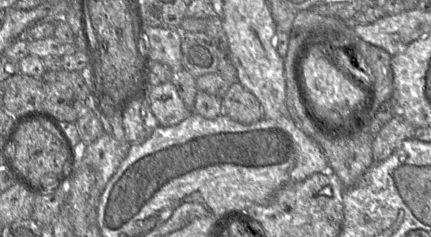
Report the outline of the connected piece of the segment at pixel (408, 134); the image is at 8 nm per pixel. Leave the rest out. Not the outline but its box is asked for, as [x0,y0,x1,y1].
[372,116,415,162]

